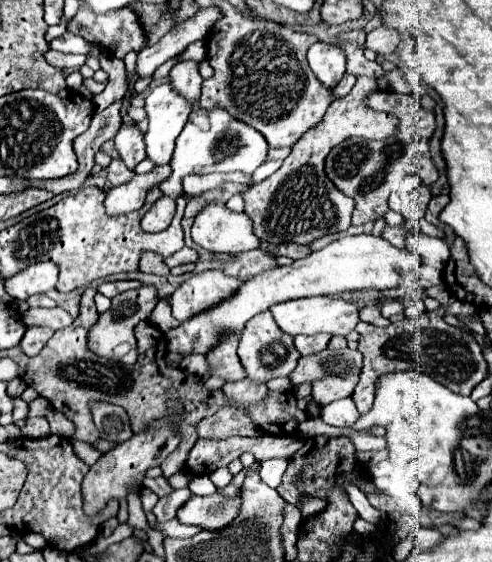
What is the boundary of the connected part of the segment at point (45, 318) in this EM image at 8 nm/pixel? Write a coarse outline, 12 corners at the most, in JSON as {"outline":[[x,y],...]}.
{"outline":[[28,309],[22,315],[28,327],[60,329],[72,321],[62,309]]}

